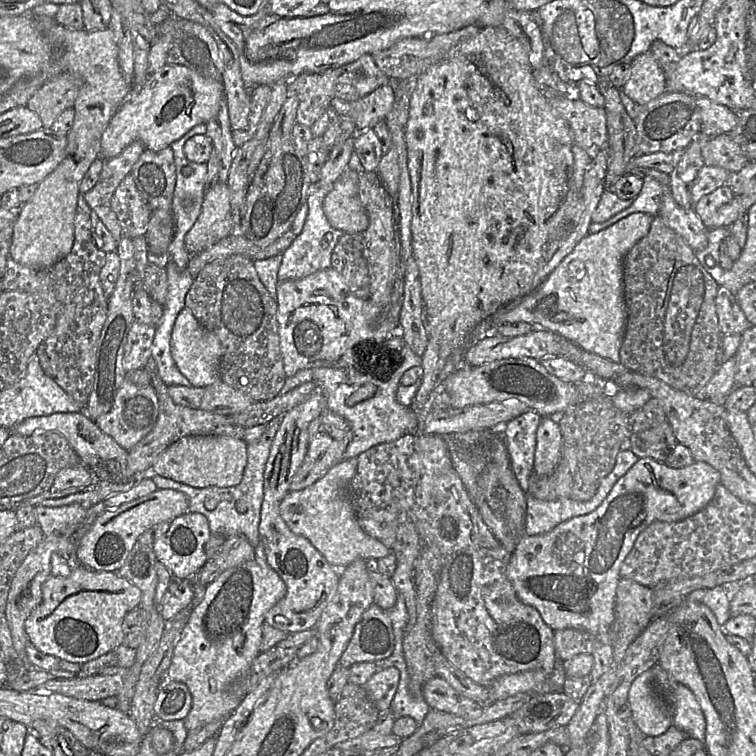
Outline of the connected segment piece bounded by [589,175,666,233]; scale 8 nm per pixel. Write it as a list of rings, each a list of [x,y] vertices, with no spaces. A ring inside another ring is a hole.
[[[643,175],[642,189],[638,196],[632,200],[632,204],[604,222],[591,223],[589,233],[597,233],[632,213],[658,215],[665,191],[666,187],[657,179]]]

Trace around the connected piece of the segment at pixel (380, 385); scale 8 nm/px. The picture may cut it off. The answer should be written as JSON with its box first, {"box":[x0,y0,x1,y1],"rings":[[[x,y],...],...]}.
{"box":[279,352,420,460],"rings":[[[391,352],[381,357],[377,370],[371,375],[367,375],[366,369],[365,371],[356,370],[352,355],[345,354],[334,367],[298,371],[287,378],[279,395],[286,395],[304,383],[313,382],[318,387],[318,391],[325,396],[327,409],[343,418],[350,427],[352,438],[342,456],[342,460],[346,460],[357,457],[372,447],[395,441],[404,435],[416,434],[420,414],[417,414],[411,405],[403,405],[397,400],[396,393],[400,387],[400,376],[396,373],[391,379],[389,376],[391,373]]]}

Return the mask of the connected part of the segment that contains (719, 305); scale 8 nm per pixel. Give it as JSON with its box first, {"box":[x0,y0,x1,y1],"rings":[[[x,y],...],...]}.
{"box":[715,287,753,334],"rings":[[[719,287],[715,298],[718,324],[721,332],[726,334],[741,334],[753,326],[739,306],[737,294],[731,293],[726,287]]]}

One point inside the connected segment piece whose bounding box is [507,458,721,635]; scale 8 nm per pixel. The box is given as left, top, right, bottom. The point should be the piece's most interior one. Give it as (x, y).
(570, 574)

